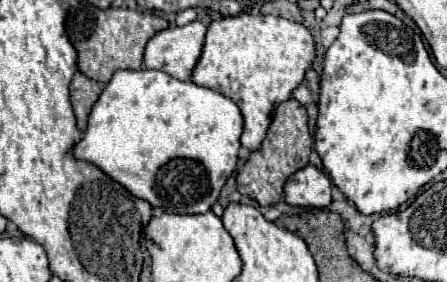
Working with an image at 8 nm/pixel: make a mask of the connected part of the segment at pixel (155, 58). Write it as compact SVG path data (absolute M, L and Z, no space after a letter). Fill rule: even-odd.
M198 20L158 32L144 52L144 66L162 70L178 80L190 80L202 54L206 26Z

